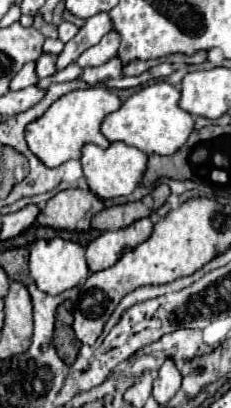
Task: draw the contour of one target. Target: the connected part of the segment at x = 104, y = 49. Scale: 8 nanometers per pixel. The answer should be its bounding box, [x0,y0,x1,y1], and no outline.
[78,30,120,68]

